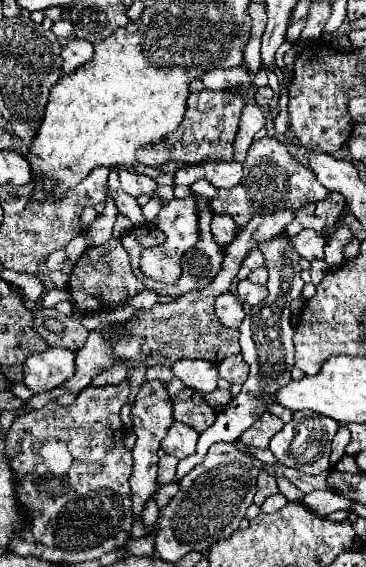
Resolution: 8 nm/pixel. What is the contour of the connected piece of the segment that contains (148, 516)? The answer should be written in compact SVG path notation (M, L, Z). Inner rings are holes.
M150 499L148 505L146 505L146 509L144 509L144 515L142 515L142 521L144 521L146 533L150 533L150 529L152 529L154 523L156 523L156 519L158 519L158 505L154 503L154 499Z

